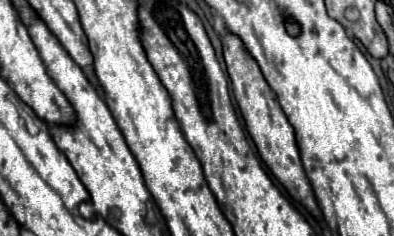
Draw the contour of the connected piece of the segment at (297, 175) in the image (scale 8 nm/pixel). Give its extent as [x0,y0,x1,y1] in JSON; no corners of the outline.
[220,34,320,218]

